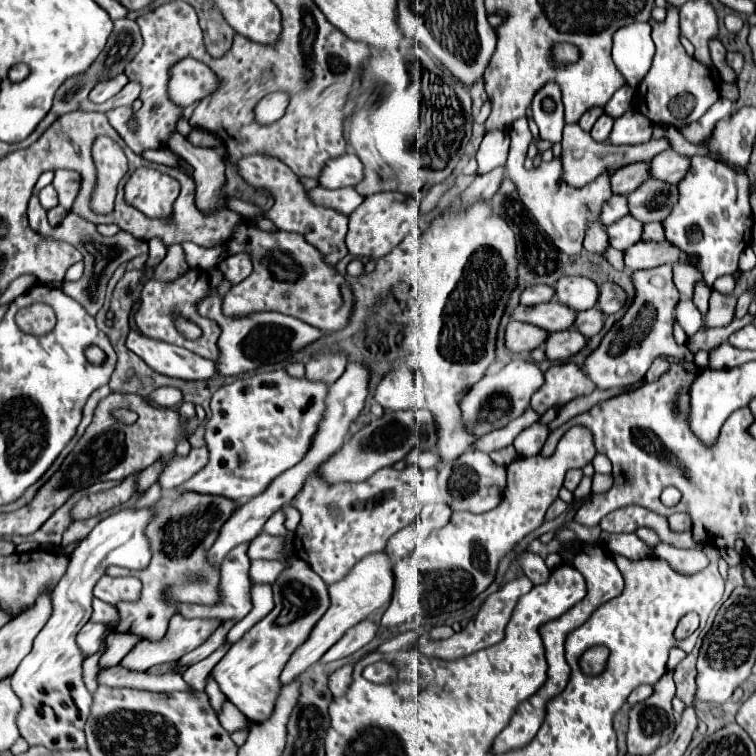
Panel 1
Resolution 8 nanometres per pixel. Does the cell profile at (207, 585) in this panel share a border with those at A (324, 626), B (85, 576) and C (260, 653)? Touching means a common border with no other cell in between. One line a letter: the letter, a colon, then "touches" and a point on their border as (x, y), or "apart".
A: apart
B: touches (149, 549)
C: apart

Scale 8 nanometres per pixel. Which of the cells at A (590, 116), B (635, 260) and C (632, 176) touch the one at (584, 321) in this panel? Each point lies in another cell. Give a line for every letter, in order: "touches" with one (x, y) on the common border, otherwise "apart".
A: apart
B: apart
C: apart

